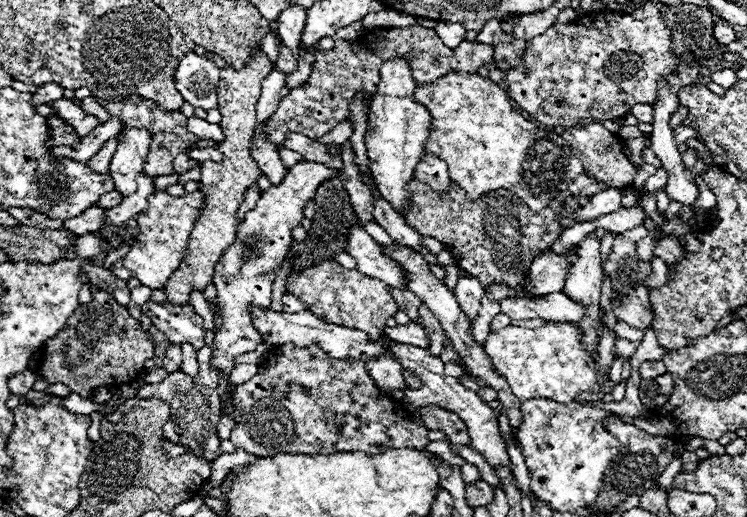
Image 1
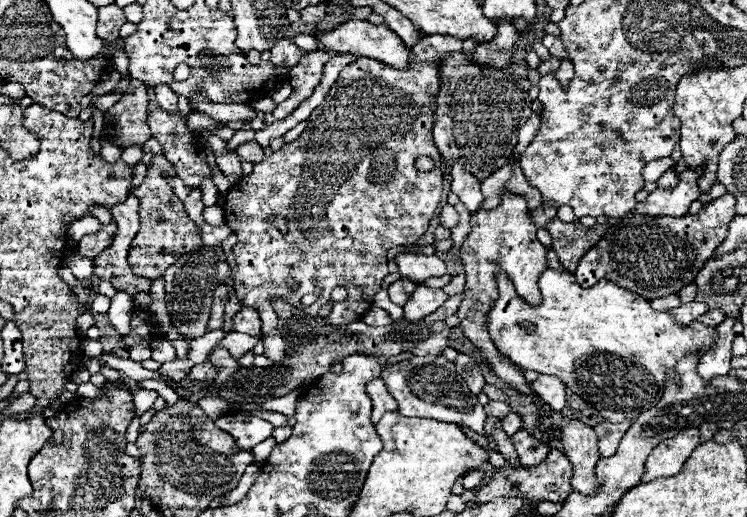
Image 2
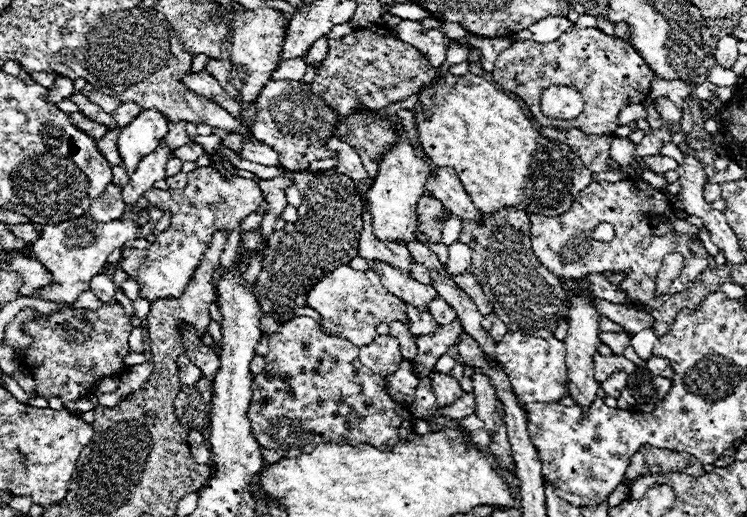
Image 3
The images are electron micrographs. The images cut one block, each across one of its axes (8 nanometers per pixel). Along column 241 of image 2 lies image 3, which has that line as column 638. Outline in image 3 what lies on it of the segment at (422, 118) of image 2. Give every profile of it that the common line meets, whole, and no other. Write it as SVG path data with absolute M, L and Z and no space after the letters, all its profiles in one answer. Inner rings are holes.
M626 178L616 184L608 182L592 182L586 186L574 200L568 212L562 216L530 216L530 228L532 228L532 250L558 280L578 280L586 272L630 272L626 280L620 282L624 290L628 290L632 304L646 304L650 308L658 308L664 300L668 300L672 294L686 290L698 274L702 274L708 266L708 254L702 244L696 244L690 240L688 234L676 234L670 232L662 238L652 236L652 228L656 228L662 222L676 220L672 214L670 200L658 192L656 188L650 188L650 184L642 182L640 178ZM600 222L610 222L614 226L614 240L612 242L598 242L592 238L592 230ZM678 252L684 256L684 270L682 276L674 280L668 294L662 298L654 296L656 290L656 274L662 266L662 258L666 254Z

